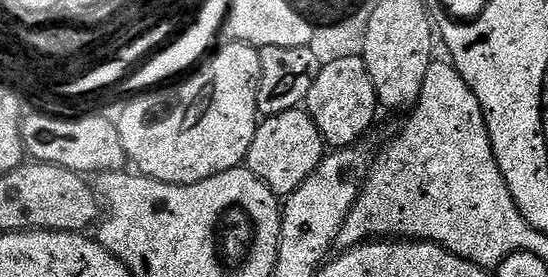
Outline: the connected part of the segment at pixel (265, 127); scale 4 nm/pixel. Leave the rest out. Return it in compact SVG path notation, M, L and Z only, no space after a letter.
M297 109L267 116L257 126L254 141L248 150L246 166L258 176L277 197L287 197L318 169L324 160L326 144L322 133L318 133L318 125L308 116L307 110Z

